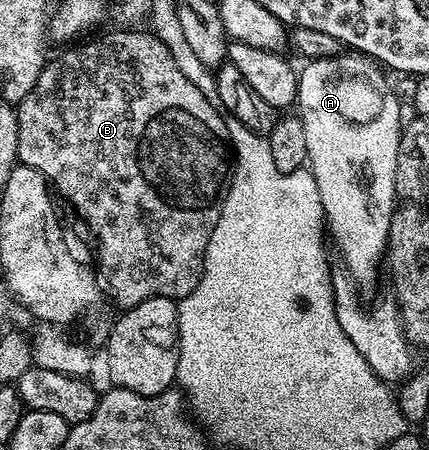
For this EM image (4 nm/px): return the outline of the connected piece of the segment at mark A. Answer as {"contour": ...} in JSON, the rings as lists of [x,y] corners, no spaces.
{"contour":[[[344,57],[337,58],[309,58],[306,65],[298,71],[296,80],[296,102],[298,114],[302,121],[302,129],[306,129],[306,149],[308,150],[307,166],[310,168],[314,181],[318,185],[320,194],[320,204],[324,210],[326,220],[326,231],[336,242],[338,250],[344,254],[344,263],[348,266],[348,271],[360,283],[368,283],[376,275],[376,270],[382,267],[382,256],[388,250],[388,234],[390,233],[390,217],[397,204],[396,182],[394,181],[394,165],[396,164],[396,154],[398,153],[398,141],[400,140],[400,129],[402,118],[400,119],[400,103],[388,92],[388,87],[384,84],[384,79],[378,72],[372,71],[367,75],[356,63],[347,63]]]}

